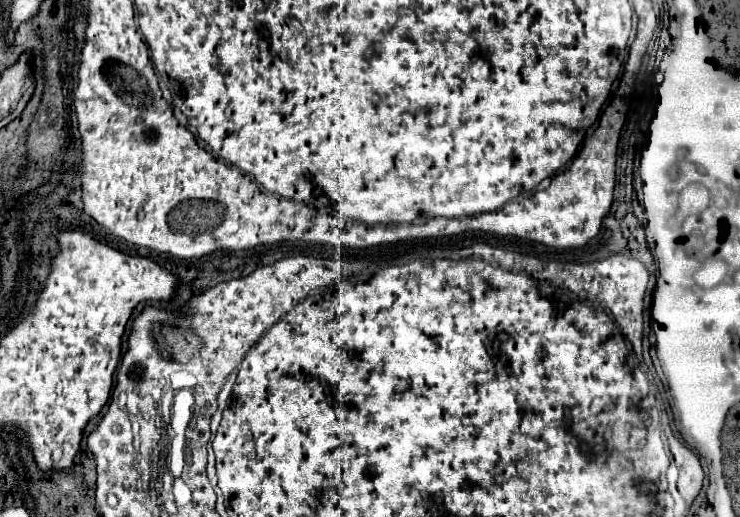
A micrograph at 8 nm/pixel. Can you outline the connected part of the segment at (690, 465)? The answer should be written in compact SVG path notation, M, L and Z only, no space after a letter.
M670 436L670 452L680 470L680 478L678 478L680 494L684 494L684 498L696 498L704 480L704 472L698 456L690 452L684 444L680 444L674 436Z

